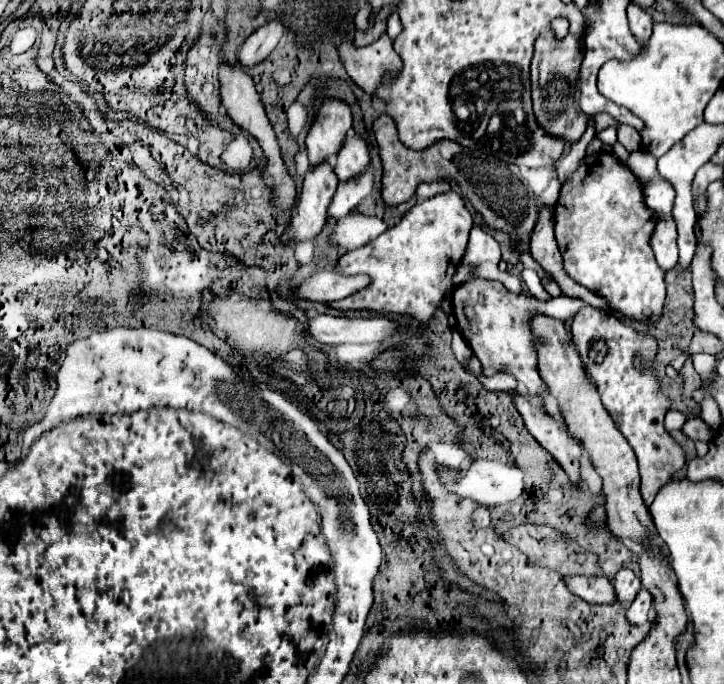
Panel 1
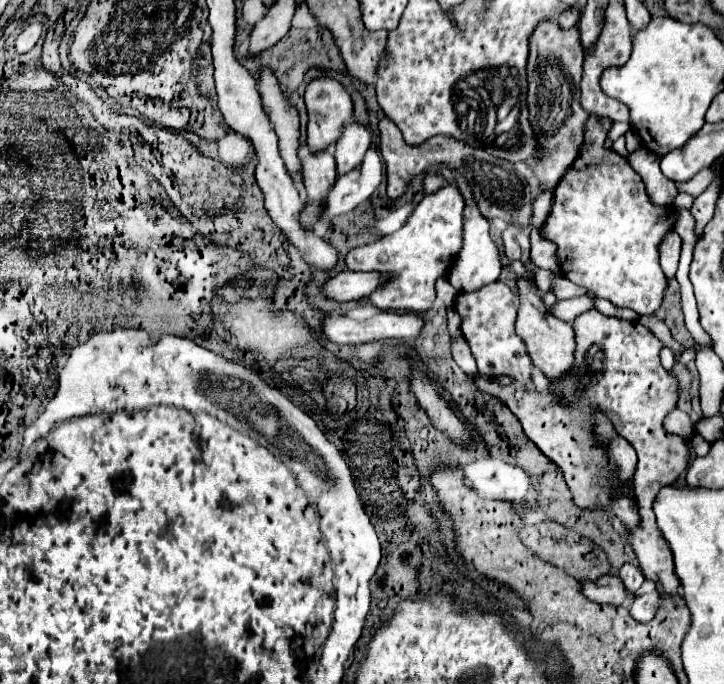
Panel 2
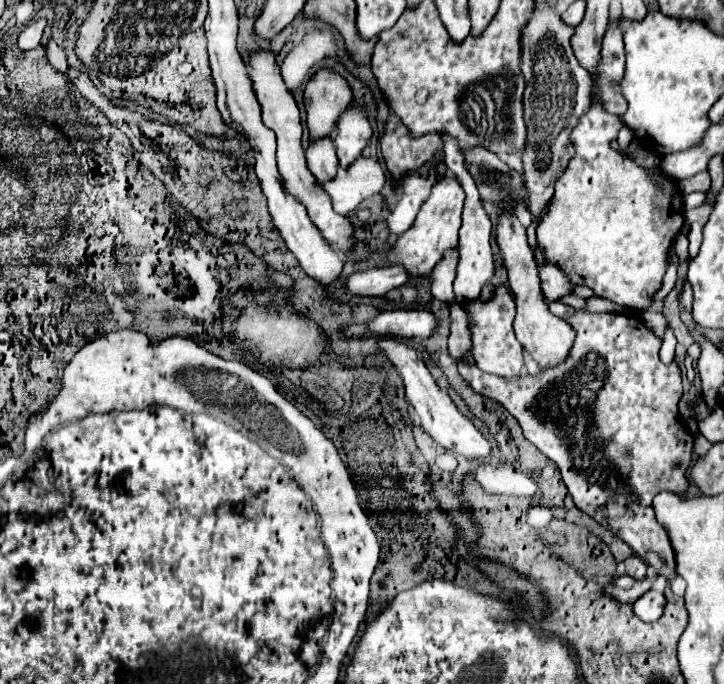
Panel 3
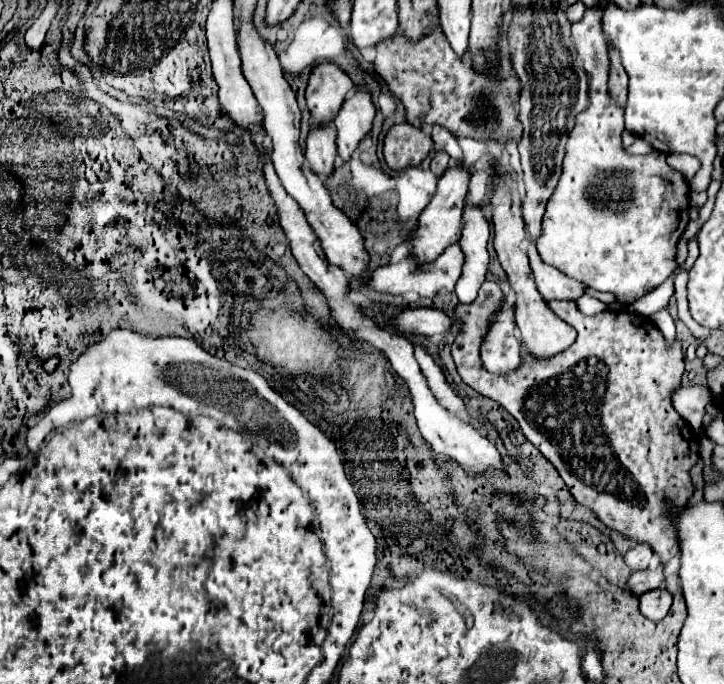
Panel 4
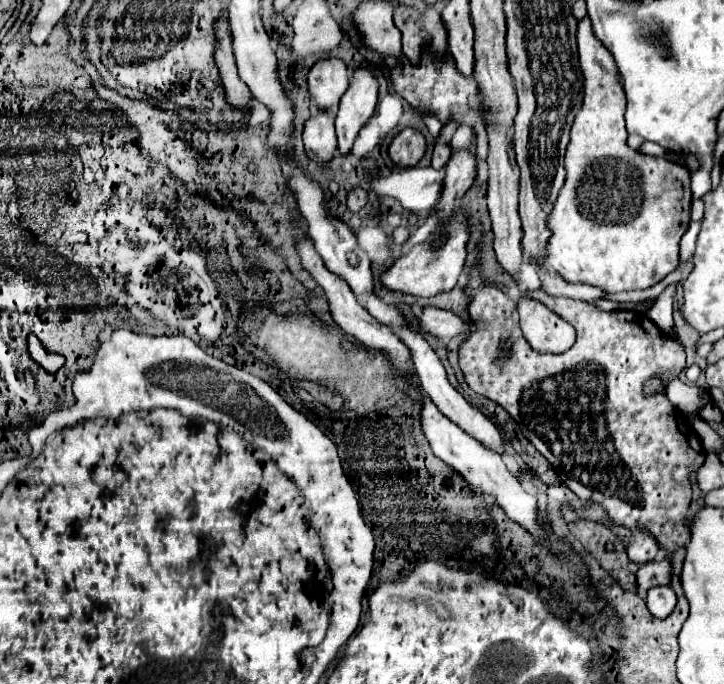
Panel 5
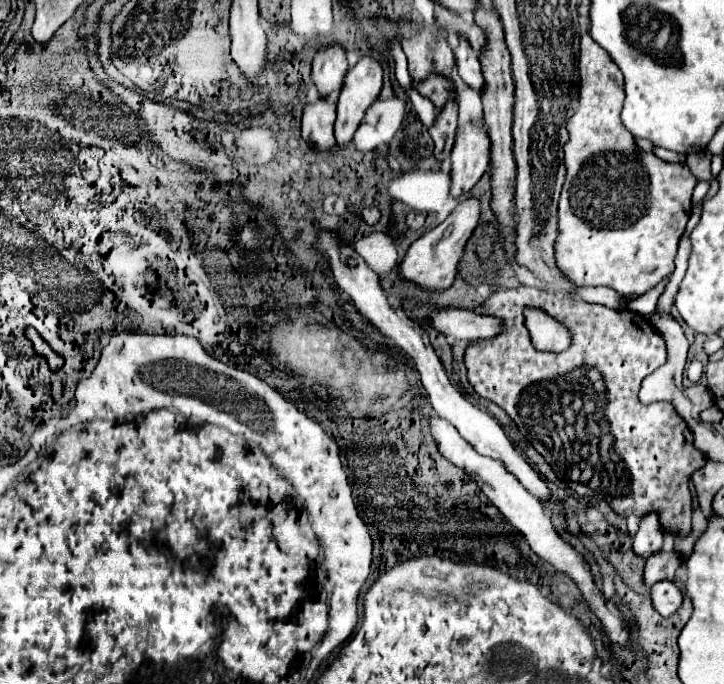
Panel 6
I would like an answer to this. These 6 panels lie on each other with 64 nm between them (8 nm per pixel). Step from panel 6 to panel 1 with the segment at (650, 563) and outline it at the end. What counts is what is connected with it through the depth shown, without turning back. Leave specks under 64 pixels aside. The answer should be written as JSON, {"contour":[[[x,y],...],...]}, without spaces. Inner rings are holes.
{"contour":[[[566,576],[566,586],[572,594],[580,596],[590,604],[614,604],[616,594],[612,592],[612,582],[604,576]]]}

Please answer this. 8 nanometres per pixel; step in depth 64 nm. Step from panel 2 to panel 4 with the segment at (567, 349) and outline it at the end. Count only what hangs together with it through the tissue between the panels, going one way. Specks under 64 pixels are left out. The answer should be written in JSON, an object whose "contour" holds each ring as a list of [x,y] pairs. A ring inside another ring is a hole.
{"contour":[[[498,156],[496,164],[496,178],[494,178],[494,192],[492,192],[492,206],[494,206],[494,248],[498,254],[498,260],[508,276],[508,282],[512,290],[516,292],[516,326],[520,330],[520,342],[528,348],[528,352],[534,358],[548,360],[556,354],[562,354],[566,348],[570,348],[576,340],[576,330],[568,326],[564,320],[560,320],[546,304],[546,300],[540,296],[534,278],[532,268],[526,252],[522,250],[524,240],[528,238],[524,220],[522,220],[522,206],[520,206],[520,194],[516,184],[516,174],[508,166],[508,156]]]}

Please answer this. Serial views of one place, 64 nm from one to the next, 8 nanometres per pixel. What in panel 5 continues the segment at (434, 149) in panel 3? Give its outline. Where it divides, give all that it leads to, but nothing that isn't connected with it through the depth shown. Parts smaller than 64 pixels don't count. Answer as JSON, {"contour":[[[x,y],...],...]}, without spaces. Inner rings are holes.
{"contour":[[[416,128],[400,130],[388,146],[388,156],[394,166],[416,166],[424,156],[424,152],[426,152],[426,138]]]}

